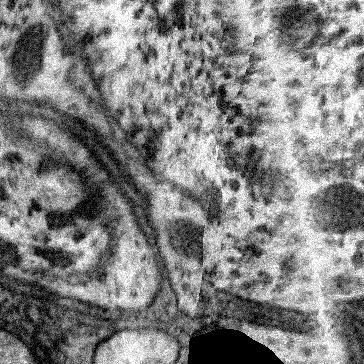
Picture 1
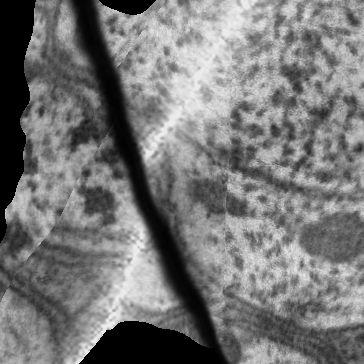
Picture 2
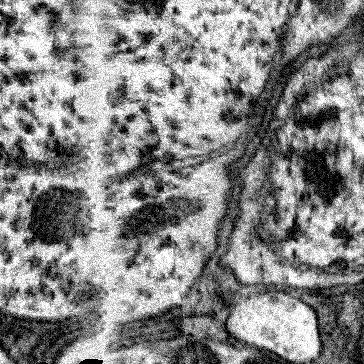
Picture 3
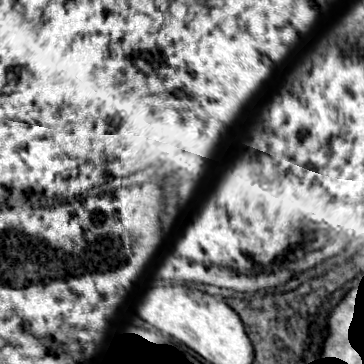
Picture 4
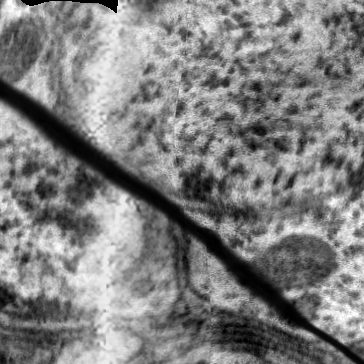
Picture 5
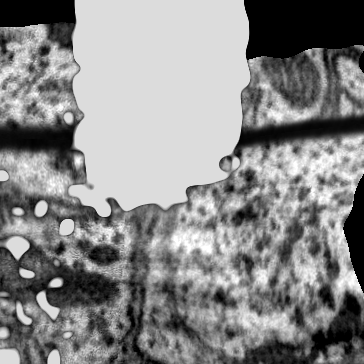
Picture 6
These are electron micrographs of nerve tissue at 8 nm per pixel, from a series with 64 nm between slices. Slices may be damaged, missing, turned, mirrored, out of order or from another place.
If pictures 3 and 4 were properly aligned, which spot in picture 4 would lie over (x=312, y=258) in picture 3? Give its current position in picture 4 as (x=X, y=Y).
(x=215, y=245)

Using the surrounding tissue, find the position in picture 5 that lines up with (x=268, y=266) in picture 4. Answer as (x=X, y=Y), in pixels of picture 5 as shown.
(x=26, y=303)

